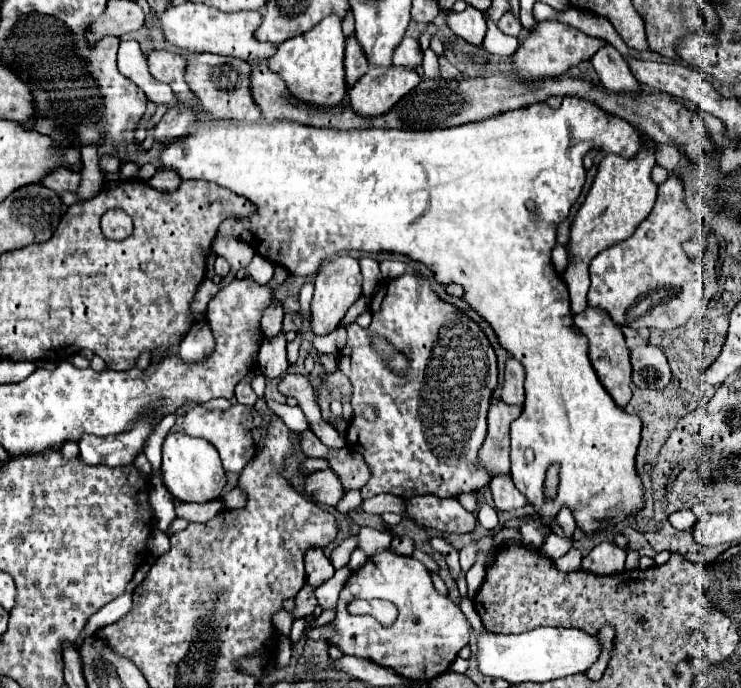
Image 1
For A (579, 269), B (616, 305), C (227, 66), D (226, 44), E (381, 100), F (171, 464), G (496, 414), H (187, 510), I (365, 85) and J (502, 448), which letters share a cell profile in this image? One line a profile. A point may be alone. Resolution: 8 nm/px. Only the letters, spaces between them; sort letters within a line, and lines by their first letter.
A
B
C
D
E I
F
G J
H

